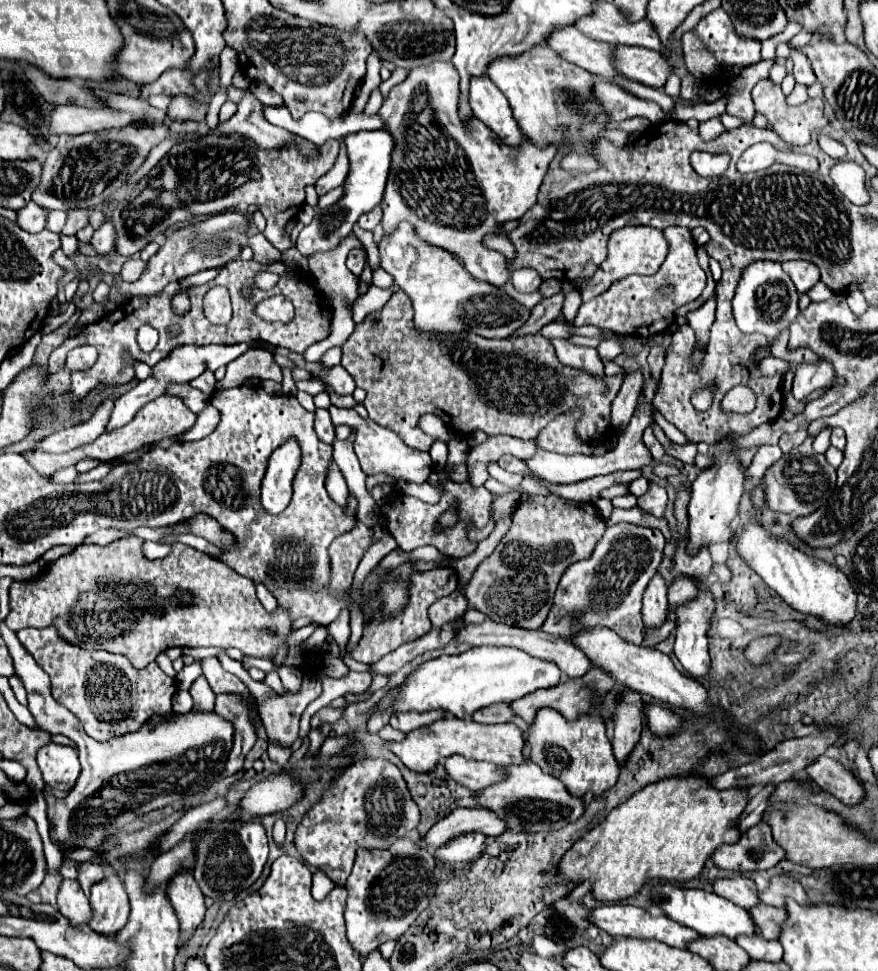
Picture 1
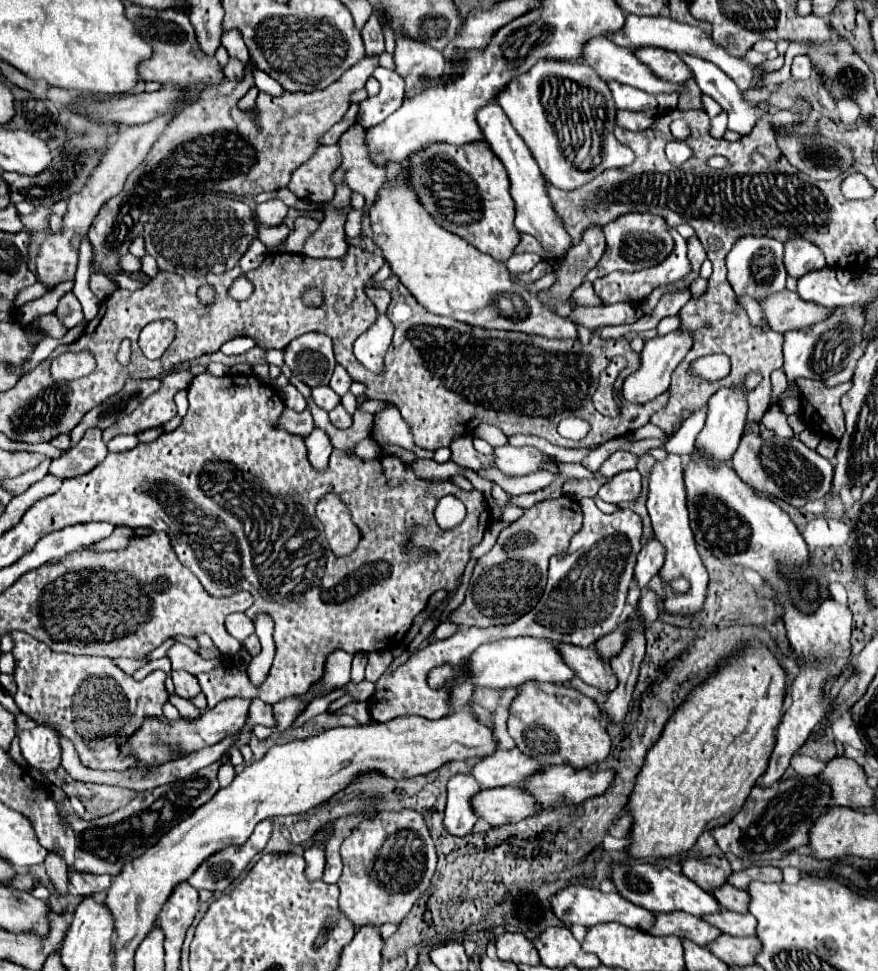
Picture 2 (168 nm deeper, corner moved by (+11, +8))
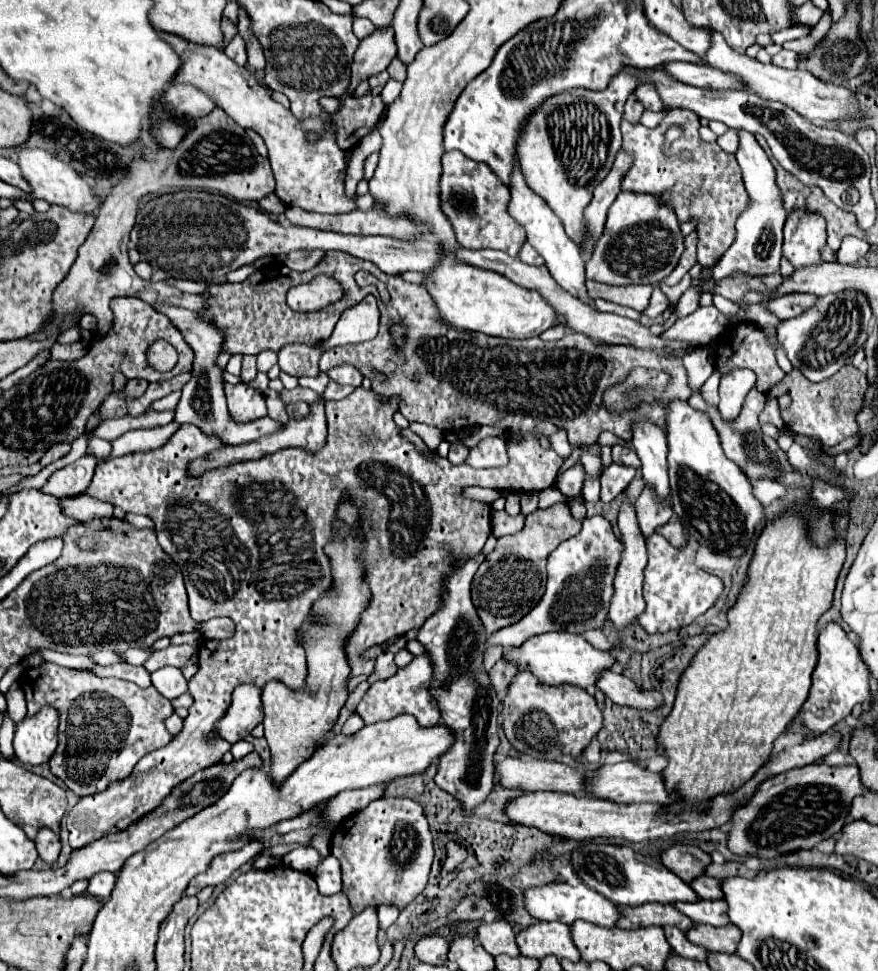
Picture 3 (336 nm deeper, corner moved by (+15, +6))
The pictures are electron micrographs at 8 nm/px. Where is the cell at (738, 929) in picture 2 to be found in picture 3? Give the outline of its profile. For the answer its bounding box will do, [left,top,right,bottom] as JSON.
[675,900,731,926]

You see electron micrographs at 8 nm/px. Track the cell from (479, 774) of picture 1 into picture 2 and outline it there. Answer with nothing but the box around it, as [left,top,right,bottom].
[471,748,545,788]

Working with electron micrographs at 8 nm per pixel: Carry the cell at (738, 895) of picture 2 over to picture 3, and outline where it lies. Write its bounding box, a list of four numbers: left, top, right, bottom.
[691,876,725,900]

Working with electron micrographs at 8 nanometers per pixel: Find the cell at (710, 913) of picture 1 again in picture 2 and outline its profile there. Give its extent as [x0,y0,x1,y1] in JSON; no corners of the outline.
[611,864,721,916]

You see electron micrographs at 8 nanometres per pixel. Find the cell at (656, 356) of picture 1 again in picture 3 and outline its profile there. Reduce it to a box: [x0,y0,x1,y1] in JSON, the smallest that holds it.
[675,276,705,318]

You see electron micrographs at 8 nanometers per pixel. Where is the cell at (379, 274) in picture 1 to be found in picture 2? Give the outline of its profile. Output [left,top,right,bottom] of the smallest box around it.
[333,123,385,234]

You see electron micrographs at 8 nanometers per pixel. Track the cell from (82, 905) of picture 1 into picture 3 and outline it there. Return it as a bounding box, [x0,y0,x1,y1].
[37,828,61,864]

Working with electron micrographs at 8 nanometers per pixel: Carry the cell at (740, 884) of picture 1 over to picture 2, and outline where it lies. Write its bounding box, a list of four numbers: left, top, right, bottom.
[681,856,731,892]

